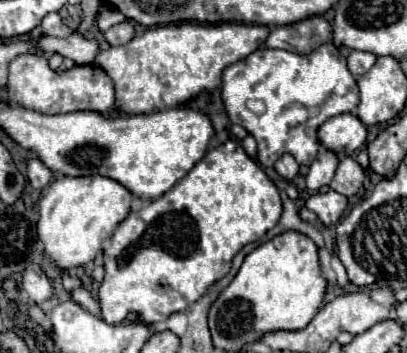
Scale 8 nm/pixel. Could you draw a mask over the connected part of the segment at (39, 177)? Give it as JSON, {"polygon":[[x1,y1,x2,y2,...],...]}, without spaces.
{"polygon":[[34,157,34,159,28,161,26,179,28,179,28,183,30,183,34,189,40,189,40,191,42,191,42,189,52,181,52,171,50,171,38,157]]}

